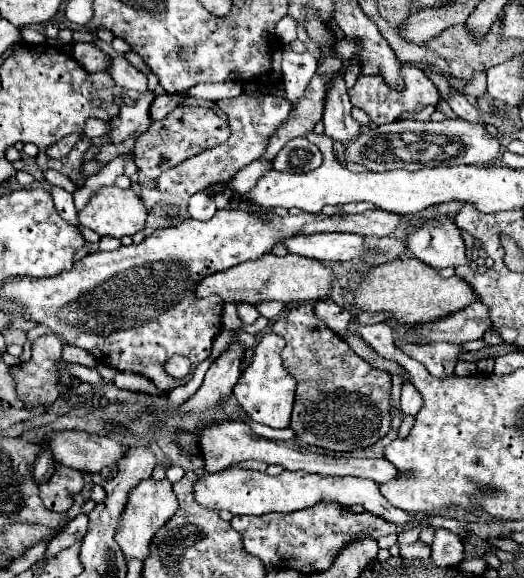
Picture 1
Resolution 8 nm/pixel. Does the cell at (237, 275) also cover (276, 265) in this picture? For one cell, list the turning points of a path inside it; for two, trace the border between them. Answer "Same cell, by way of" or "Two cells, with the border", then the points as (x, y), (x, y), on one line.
Same cell, by way of (256, 272)

